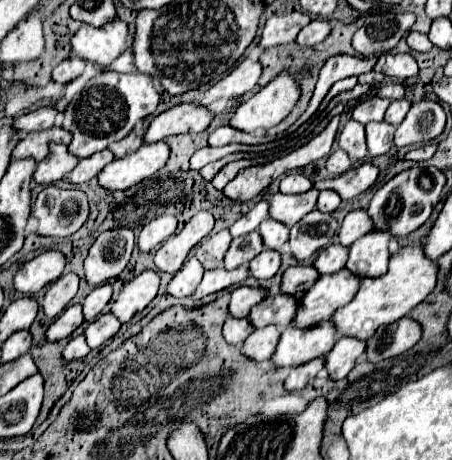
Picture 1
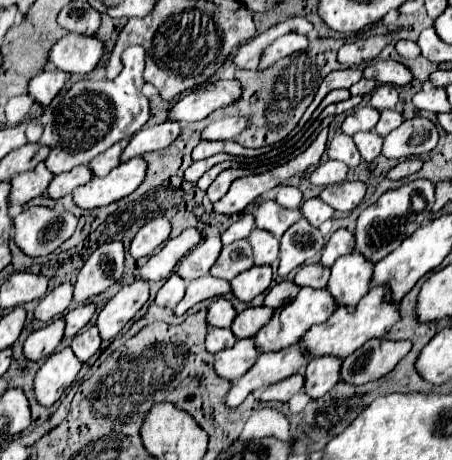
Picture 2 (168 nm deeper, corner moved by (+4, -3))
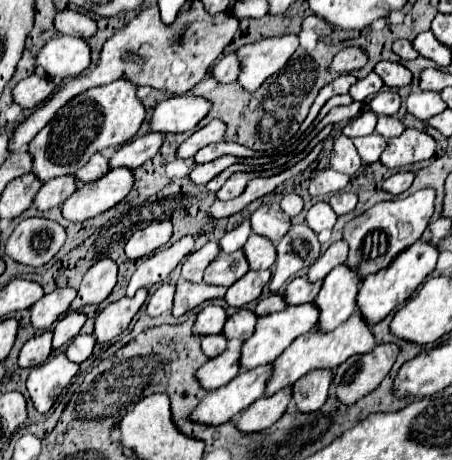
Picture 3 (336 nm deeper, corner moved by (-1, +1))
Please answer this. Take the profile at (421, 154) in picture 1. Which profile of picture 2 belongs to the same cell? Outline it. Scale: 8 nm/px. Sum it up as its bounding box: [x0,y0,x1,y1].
[387,158,423,180]

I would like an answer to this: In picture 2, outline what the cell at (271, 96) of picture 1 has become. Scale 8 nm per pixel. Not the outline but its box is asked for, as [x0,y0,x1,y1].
[203,116,249,140]

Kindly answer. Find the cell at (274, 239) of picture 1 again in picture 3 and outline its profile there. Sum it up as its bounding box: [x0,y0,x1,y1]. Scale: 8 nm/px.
[244,234,276,270]

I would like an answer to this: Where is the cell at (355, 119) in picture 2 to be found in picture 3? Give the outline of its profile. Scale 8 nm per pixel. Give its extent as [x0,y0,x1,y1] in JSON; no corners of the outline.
[342,110,376,138]

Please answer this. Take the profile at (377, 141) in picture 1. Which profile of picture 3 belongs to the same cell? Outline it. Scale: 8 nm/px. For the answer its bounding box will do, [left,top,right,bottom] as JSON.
[354,132,386,164]

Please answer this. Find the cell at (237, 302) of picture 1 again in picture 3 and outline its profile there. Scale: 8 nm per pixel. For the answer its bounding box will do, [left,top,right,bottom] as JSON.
[192,306,226,336]

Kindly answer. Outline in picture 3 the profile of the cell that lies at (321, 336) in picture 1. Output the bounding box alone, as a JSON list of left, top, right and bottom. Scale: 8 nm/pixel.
[190,364,270,426]

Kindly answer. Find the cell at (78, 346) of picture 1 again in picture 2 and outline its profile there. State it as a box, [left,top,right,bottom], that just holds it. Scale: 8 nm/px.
[35,348,81,406]

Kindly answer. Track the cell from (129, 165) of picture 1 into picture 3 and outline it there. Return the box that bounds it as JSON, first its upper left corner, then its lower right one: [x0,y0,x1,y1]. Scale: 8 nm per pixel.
[62,168,134,222]

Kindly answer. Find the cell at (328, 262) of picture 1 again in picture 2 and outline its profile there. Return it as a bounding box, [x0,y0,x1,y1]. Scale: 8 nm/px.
[295,262,331,288]

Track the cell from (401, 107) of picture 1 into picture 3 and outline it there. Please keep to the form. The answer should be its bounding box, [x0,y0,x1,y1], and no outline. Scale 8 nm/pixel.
[376,116,404,140]

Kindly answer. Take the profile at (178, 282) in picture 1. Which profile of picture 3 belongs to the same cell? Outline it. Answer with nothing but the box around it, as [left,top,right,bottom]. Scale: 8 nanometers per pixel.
[146,284,174,316]

